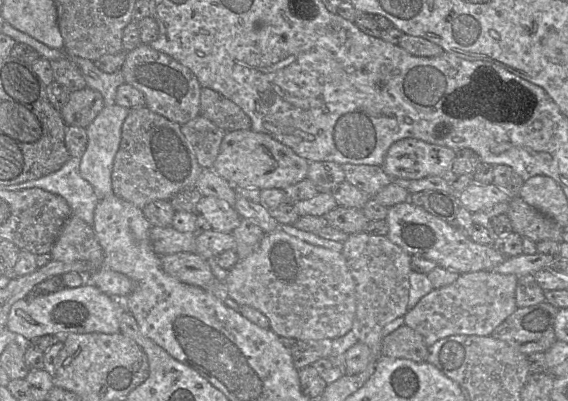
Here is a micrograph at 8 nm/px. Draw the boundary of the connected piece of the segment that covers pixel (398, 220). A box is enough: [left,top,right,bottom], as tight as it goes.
[385,201,507,274]

